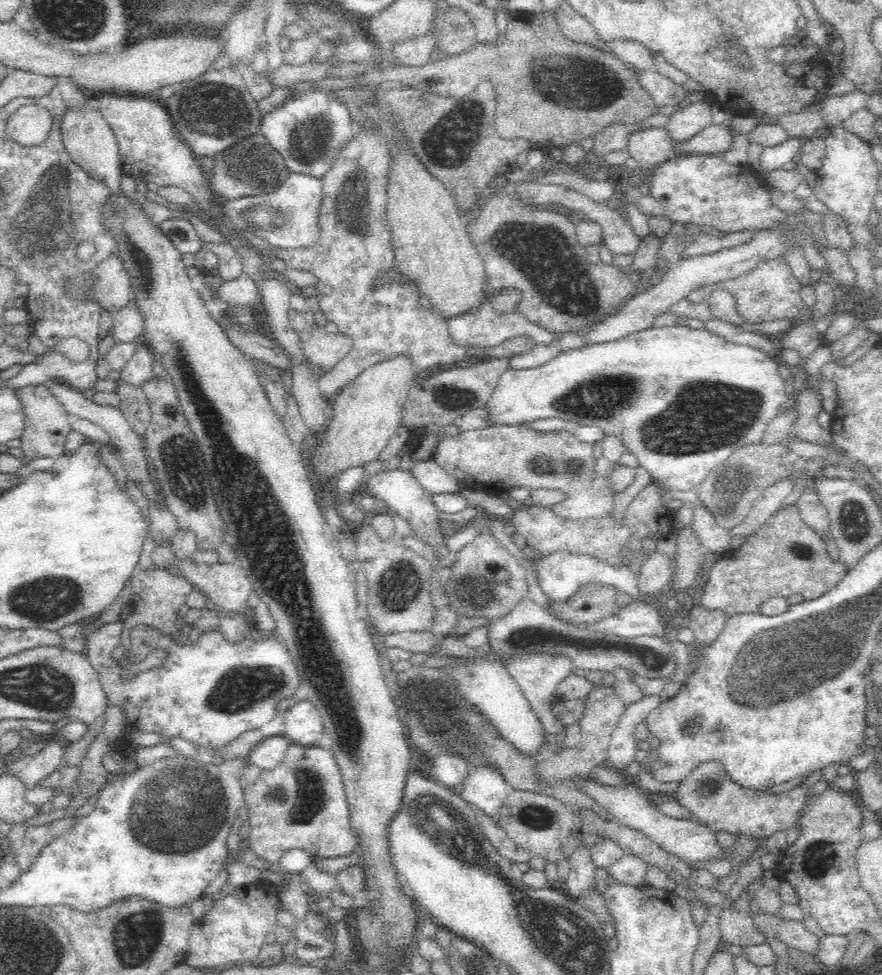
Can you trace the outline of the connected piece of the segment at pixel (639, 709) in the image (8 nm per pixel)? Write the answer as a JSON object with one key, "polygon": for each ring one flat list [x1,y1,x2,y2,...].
{"polygon":[[644,696,640,702,634,702,628,706,624,716,618,720,616,728,612,730,608,750,606,750,606,766,612,770,618,770,626,774,626,766,634,760,634,754,638,752,634,730,636,726,648,718,652,710,656,710,662,704,660,696]]}

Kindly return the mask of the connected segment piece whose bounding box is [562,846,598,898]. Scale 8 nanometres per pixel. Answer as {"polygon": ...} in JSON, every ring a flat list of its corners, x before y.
{"polygon":[[578,848,572,856,570,856,570,876,564,882,564,892,570,898,578,898,580,892,584,892,594,880,596,876,596,866,592,862,592,850,590,848]]}

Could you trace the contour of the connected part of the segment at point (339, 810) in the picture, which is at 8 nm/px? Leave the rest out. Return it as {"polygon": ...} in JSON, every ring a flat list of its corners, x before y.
{"polygon":[[290,744,280,766,264,770,254,786,244,792,250,838,246,840,254,856,264,864,278,864,290,850,304,850,314,860,348,858,358,842,350,832,350,810,344,796,344,782,332,750,318,746,302,748]]}

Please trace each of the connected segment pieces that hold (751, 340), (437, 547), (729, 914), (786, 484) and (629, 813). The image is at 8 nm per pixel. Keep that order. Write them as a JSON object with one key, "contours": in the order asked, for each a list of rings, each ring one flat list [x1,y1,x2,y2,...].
{"contours":[[[708,320,704,326,706,326,704,330,708,330,710,334,714,334,718,338,722,338,728,344,740,344,740,346,756,348,756,350,764,352,766,356,776,356,776,358,780,354,780,346,772,338,764,338,764,336,754,334,754,332,740,332,732,324,720,322,720,320]],[[398,468,398,470,390,472,390,474,372,474,372,476,366,476,366,480,364,480,364,484,362,484,362,494,370,494,370,496,374,496,374,498,378,498,378,500,384,500,384,502,390,506,392,512,396,512,396,514,400,514,400,518,404,518,404,522,408,524,408,530,410,530,410,534,412,534,414,540,420,540,420,544,424,544,424,548,428,548,430,552,436,552,436,558,442,560,442,562,446,564,446,568,454,568,454,564,456,564,458,560,454,560,454,562,444,560,450,550,448,550,446,544,444,544,444,534,442,534,442,528,440,528,440,518,438,518,440,510,438,510,436,504,434,504,434,496,428,494,426,490,422,490,420,484,412,478,410,472,404,472,404,470]],[[734,904,722,910,720,914,720,932,722,932,722,942,724,948,732,948,734,952,742,952,746,946,760,946,766,944,768,938,756,930,754,926,754,916,752,908,748,910,746,918,742,918,738,912,734,912]],[[792,478,778,482,774,486,770,486,750,508,750,514,746,516,746,522,742,526,736,526,732,530,728,530,728,536,750,536,752,532,760,530,760,526,764,526,764,522,768,522,784,504,784,500,794,492,796,482]],[[584,776,584,778,570,778,576,782,578,790,588,796,592,802,598,802,598,806,610,814,614,818,614,822,622,824,624,828,632,830,632,832,642,832,648,840,652,840,652,844,656,844,662,852,666,852,670,858,678,856,684,864,688,866,698,866,702,864,702,868,706,864,712,866,714,860,728,860,730,858,730,850,722,848,716,840,716,830,708,828,704,824,692,822,692,820,676,820,676,818,668,818,662,812,658,812,656,806,652,806,646,798,646,794,634,784,630,782,628,786,604,786,594,782,592,778]]]}

